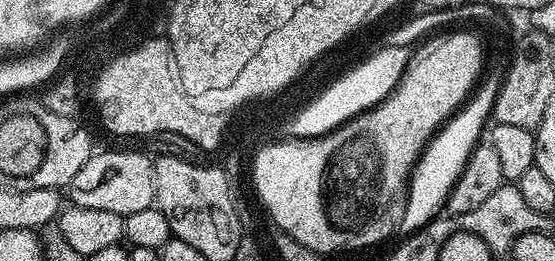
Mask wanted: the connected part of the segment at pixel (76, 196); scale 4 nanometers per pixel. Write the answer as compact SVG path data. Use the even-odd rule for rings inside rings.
M106 150L103 154L91 153L90 159L76 172L76 176L68 187L69 201L84 208L104 208L104 212L116 212L120 215L140 212L143 208L155 205L154 196L154 164L151 155L137 154L134 150Z

